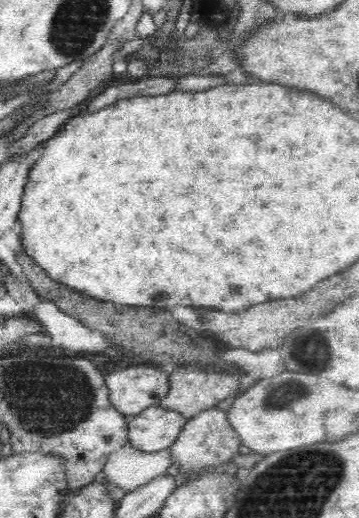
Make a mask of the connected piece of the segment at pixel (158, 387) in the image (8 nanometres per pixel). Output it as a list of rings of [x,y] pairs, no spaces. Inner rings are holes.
[[[146,365],[127,366],[125,369],[117,369],[105,377],[109,396],[113,406],[119,408],[125,415],[139,415],[149,407],[159,406],[161,401],[168,397],[171,391],[171,369],[167,366]]]

